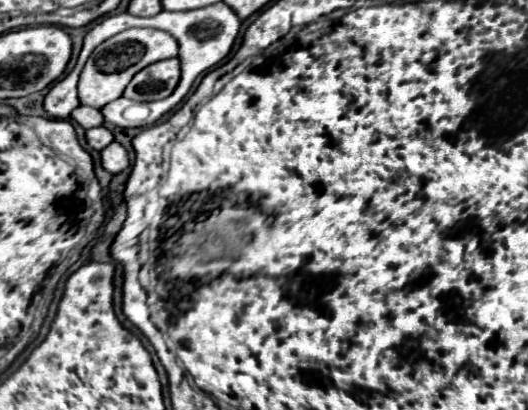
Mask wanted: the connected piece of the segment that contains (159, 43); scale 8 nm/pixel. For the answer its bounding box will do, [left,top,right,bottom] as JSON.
[79,29,179,109]

